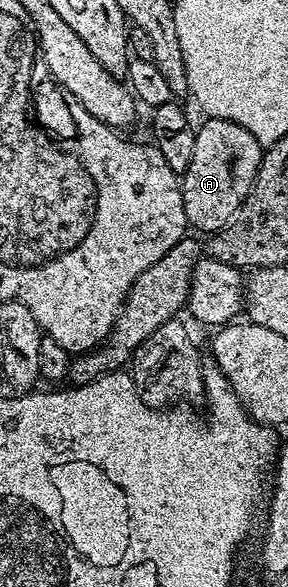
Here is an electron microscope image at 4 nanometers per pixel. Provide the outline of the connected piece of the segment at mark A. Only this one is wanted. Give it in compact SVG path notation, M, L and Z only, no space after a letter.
M218 117L206 120L206 125L196 130L195 151L191 154L191 167L180 178L181 198L185 204L185 220L190 226L202 229L205 235L212 235L239 211L239 207L253 189L253 182L257 180L259 163L263 156L263 147L243 127L239 127L230 121L224 121Z

